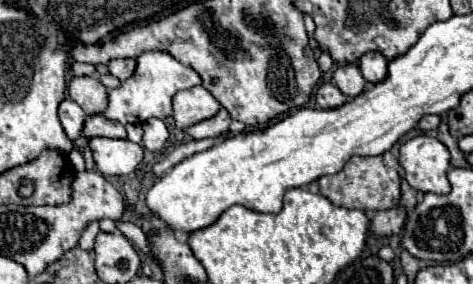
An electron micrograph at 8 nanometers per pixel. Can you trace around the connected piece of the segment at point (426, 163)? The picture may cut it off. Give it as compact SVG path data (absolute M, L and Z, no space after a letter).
M419 135L401 145L399 163L405 171L405 181L417 191L445 195L451 191L447 181L449 151L429 135Z

